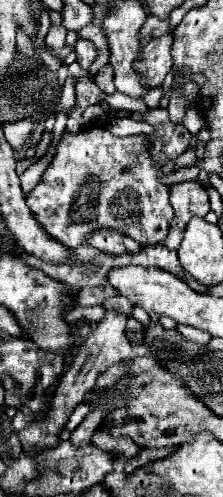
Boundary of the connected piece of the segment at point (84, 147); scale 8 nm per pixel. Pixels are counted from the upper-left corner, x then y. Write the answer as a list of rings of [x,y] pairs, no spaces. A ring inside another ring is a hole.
[[[84,126],[80,132],[64,132],[56,152],[42,172],[40,182],[32,188],[26,202],[30,210],[36,214],[40,226],[54,236],[56,240],[64,242],[68,248],[76,248],[86,244],[88,236],[100,228],[110,228],[134,238],[142,246],[162,244],[168,236],[168,230],[174,220],[174,210],[170,206],[170,186],[162,184],[158,178],[158,164],[152,158],[150,144],[144,134],[136,136],[114,136],[102,126]]]

